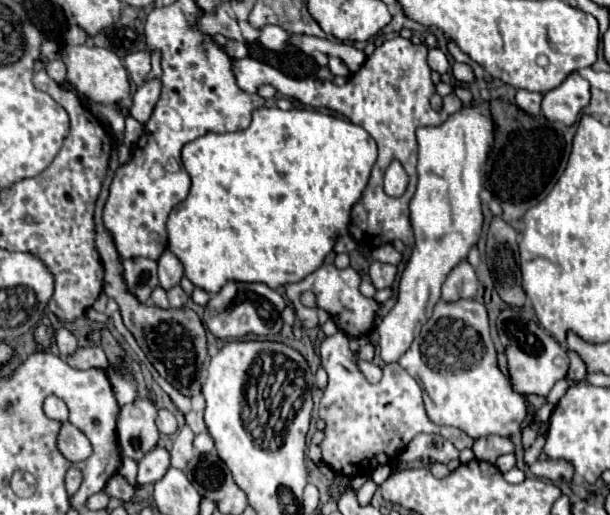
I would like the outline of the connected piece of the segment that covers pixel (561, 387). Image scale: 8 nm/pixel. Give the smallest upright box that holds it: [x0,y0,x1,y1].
[546,378,576,405]

